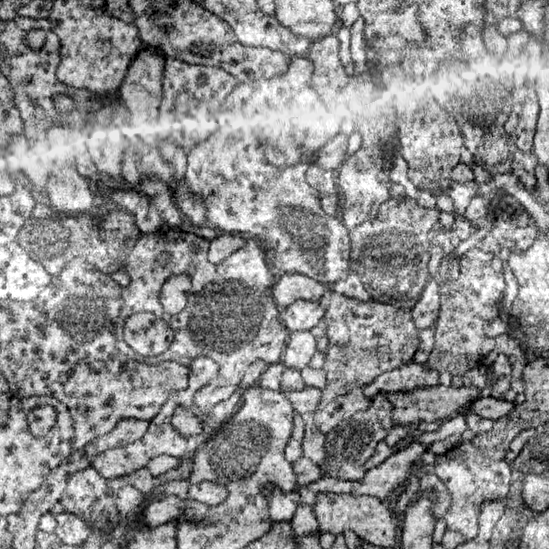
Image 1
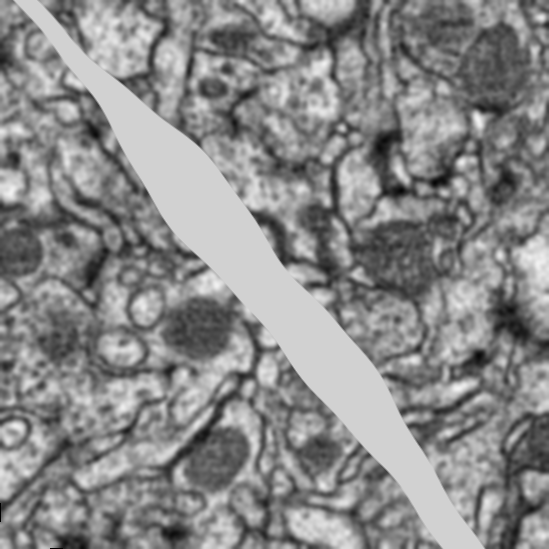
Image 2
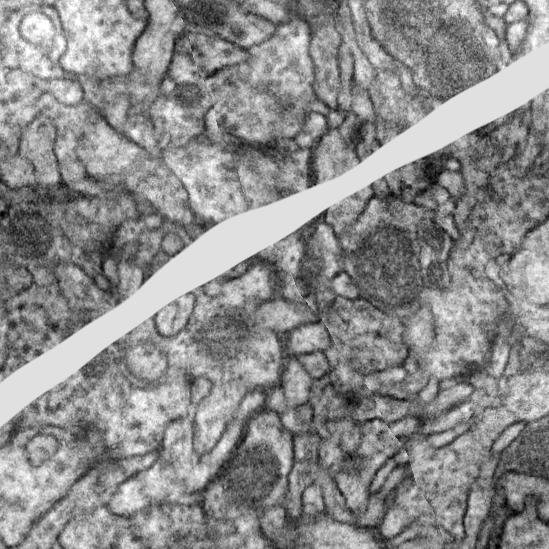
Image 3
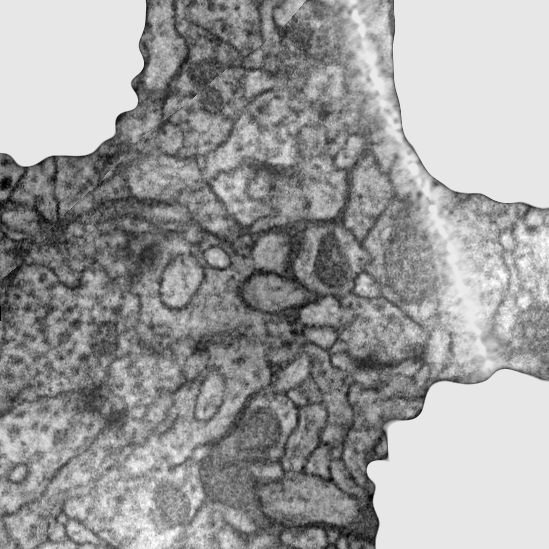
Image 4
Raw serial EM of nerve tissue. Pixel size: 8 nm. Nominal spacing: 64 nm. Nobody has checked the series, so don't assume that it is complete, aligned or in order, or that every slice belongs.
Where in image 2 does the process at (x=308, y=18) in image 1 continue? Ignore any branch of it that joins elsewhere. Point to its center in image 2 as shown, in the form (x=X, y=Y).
(x=332, y=3)

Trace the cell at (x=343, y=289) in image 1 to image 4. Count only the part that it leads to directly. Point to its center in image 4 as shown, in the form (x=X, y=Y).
(x=367, y=288)

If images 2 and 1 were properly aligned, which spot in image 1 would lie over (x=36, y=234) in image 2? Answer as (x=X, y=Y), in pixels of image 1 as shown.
(x=66, y=219)

